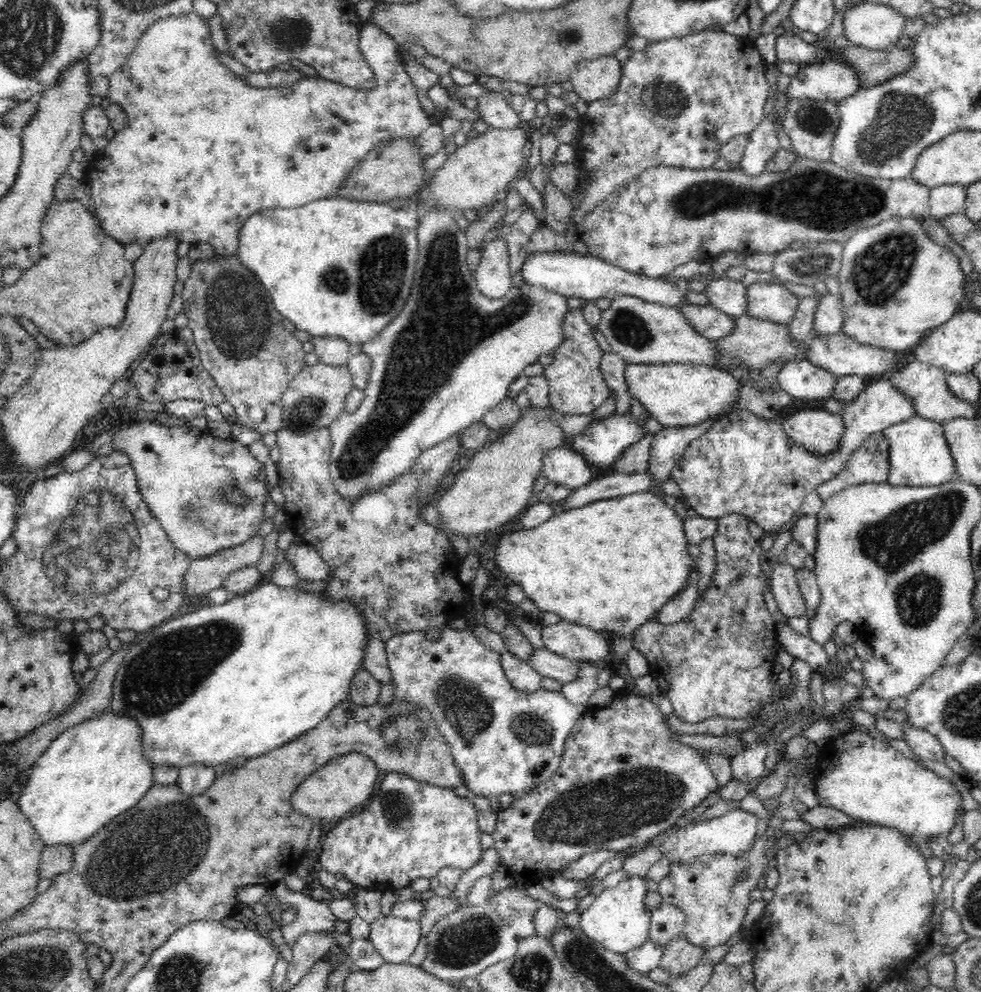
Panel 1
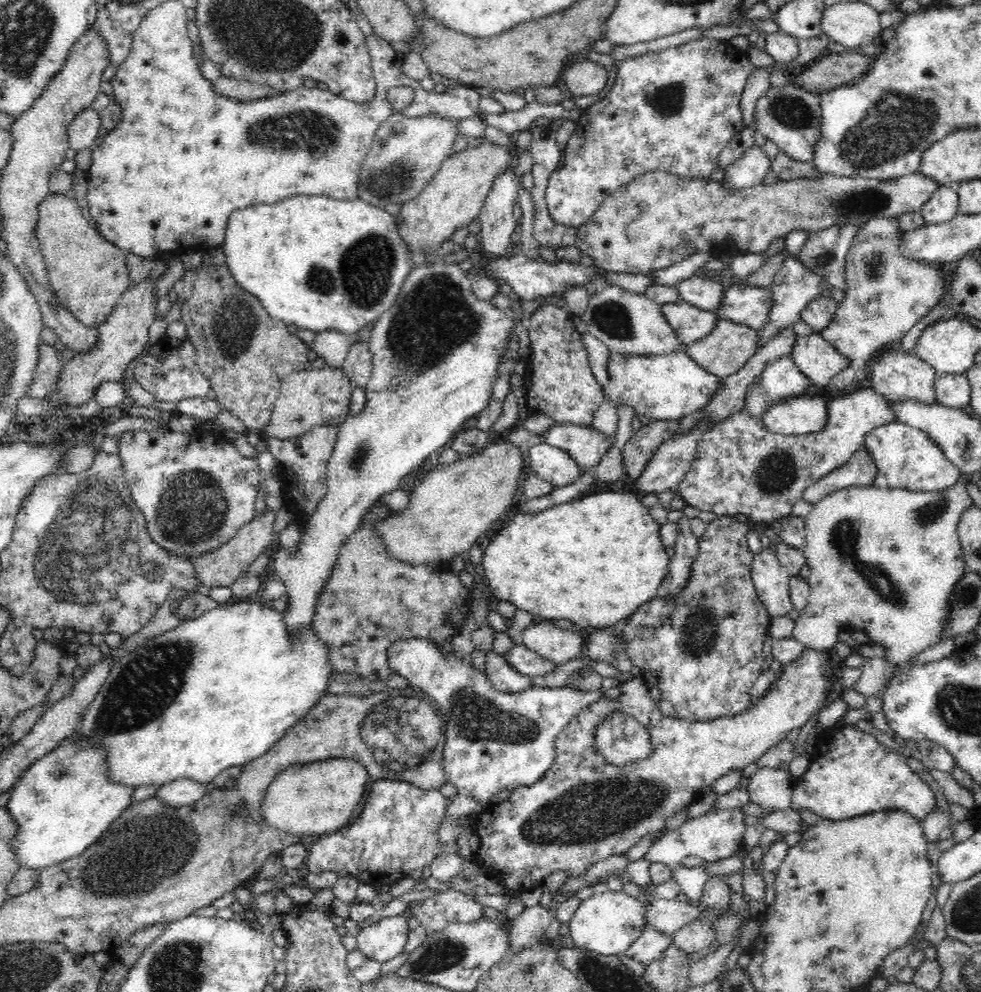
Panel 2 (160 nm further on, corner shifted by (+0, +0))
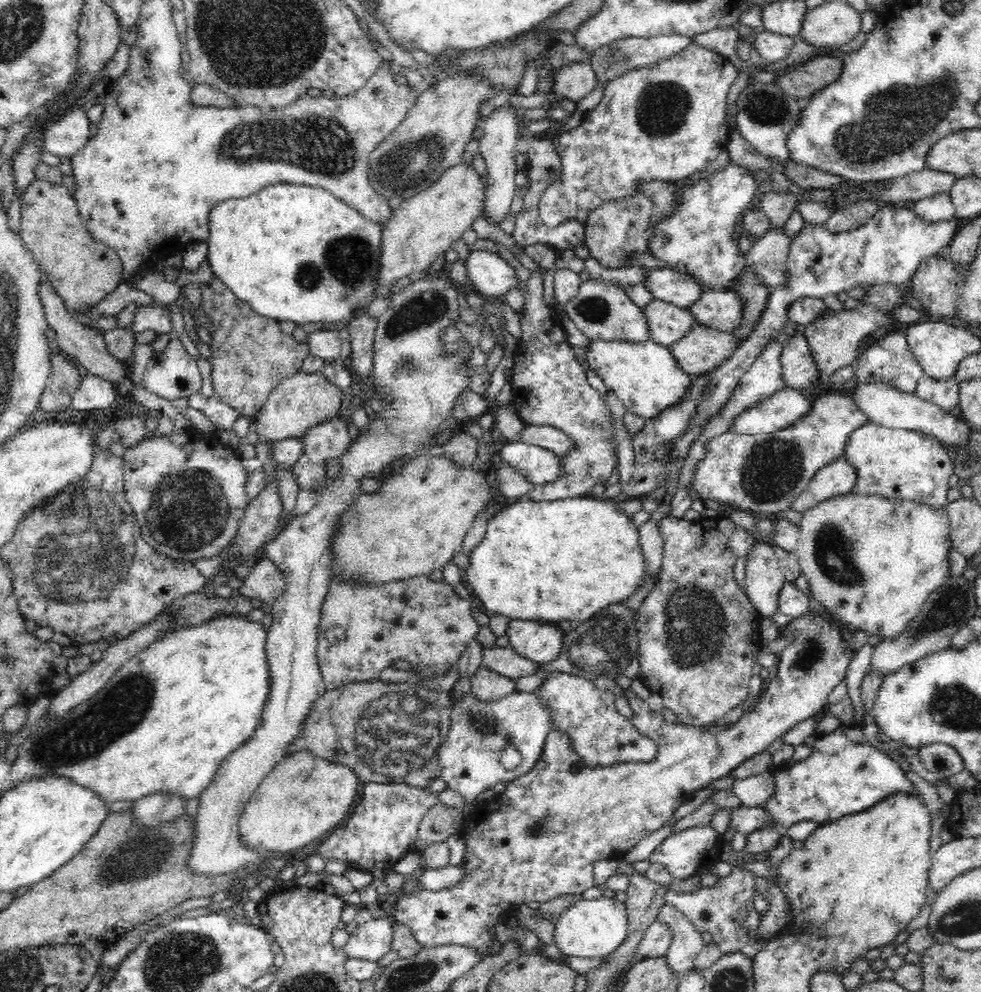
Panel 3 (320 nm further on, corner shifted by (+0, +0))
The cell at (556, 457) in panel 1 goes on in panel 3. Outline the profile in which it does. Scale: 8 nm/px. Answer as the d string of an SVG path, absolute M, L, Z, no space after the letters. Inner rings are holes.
M514 440L498 446L502 463L517 470L534 485L555 481L561 473L561 458L551 450Z

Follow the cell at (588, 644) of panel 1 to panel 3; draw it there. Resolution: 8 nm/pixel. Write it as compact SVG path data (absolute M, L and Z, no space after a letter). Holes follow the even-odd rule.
M510 619L506 636L518 655L536 663L549 663L562 652L564 636L549 622Z

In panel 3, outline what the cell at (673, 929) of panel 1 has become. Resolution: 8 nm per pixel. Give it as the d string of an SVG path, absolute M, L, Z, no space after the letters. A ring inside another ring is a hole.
M733 866L728 876L720 877L713 886L700 887L693 892L669 890L664 897L664 904L677 908L690 920L696 930L710 932L714 943L723 953L733 953L742 950L746 944L759 937L757 933L761 914L754 906L754 878L744 867Z

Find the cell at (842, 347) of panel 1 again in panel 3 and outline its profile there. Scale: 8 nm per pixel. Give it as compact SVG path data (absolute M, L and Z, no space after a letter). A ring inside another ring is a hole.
M804 335L788 338L783 346L780 362L782 365L782 379L788 389L810 390L817 386L820 379L818 366L812 358L808 341Z

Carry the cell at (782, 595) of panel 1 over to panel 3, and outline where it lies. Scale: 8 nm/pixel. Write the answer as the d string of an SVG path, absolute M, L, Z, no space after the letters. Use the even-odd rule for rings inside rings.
M761 540L747 554L746 592L762 617L778 613L778 598L786 578L779 568L778 557L769 540Z

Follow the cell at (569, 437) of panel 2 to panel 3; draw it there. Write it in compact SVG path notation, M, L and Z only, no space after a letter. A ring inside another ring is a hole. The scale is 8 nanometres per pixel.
M525 424L522 427L521 433L518 433L517 440L551 450L560 458L568 455L569 450L574 448L574 443L565 432L551 426Z

